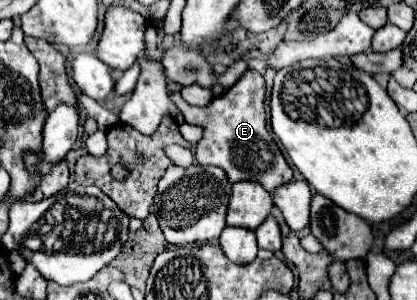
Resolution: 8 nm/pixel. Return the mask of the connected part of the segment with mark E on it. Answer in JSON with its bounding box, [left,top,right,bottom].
[169,70,293,192]

